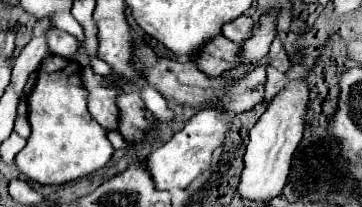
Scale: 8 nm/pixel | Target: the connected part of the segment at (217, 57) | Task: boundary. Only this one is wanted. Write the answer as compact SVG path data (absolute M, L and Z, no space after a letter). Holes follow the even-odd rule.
M212 37L212 41L208 41L208 45L204 45L204 49L200 49L200 53L196 53L194 63L208 77L220 77L222 73L236 67L238 51L240 51L240 47L236 43L232 43L230 39ZM212 71L218 75L212 75Z

